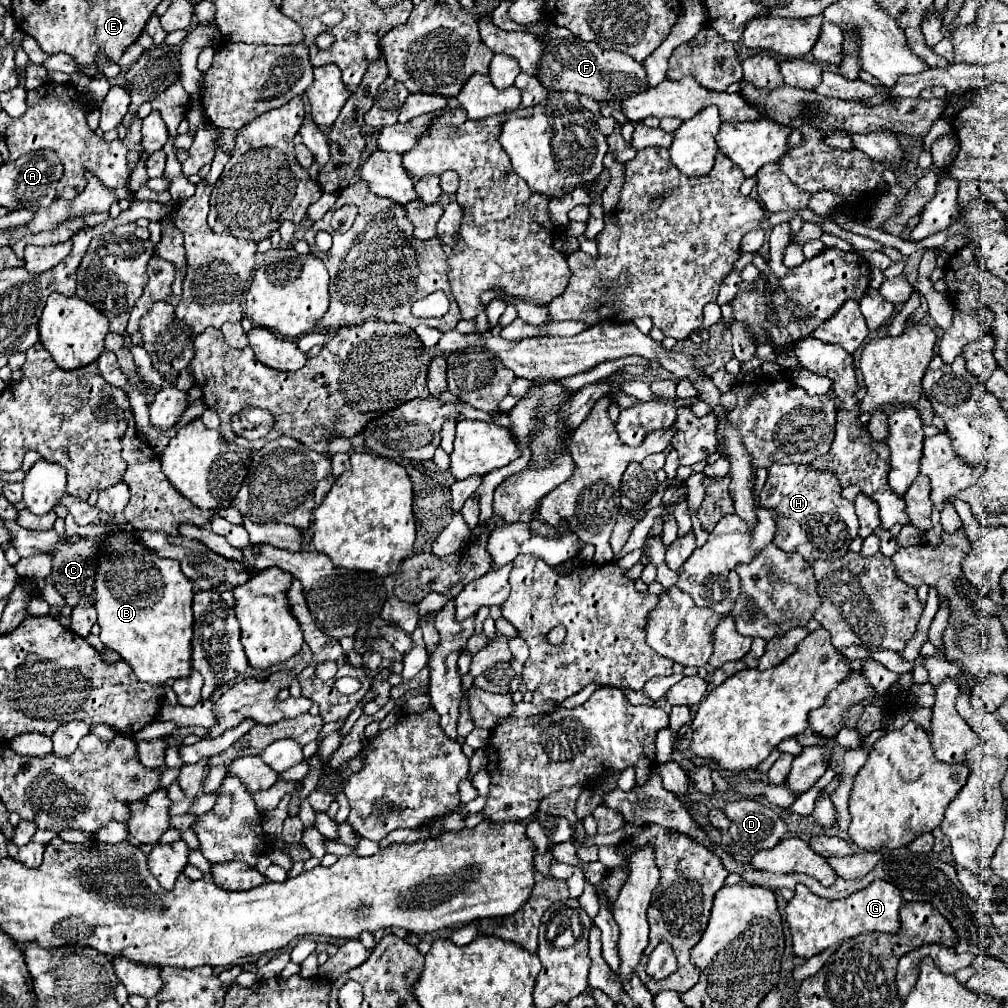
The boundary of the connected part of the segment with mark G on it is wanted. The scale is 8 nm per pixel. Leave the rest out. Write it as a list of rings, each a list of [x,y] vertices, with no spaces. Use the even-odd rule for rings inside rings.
[[[875,880],[867,888],[843,900],[819,898],[807,886],[797,884],[795,896],[785,908],[789,930],[793,936],[793,952],[795,956],[803,956],[805,960],[809,960],[811,956],[817,956],[829,946],[833,946],[835,942],[841,942],[859,934],[869,934],[869,932],[895,934],[901,928],[901,922],[899,922],[901,904],[903,904],[903,898],[899,888],[885,880]]]

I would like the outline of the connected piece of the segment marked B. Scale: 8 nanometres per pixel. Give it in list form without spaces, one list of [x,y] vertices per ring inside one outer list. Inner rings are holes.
[[[113,532],[105,534],[105,542],[101,544],[101,550],[103,550],[103,560],[99,562],[97,566],[97,576],[95,576],[95,608],[97,608],[97,614],[99,614],[99,620],[97,624],[101,626],[101,642],[105,644],[105,648],[111,648],[115,652],[119,652],[119,656],[133,668],[135,676],[141,680],[141,682],[149,682],[149,684],[155,684],[155,686],[165,686],[169,684],[171,680],[179,680],[179,678],[187,678],[189,672],[191,672],[191,638],[193,638],[193,610],[191,610],[191,604],[193,604],[193,586],[191,582],[183,576],[181,572],[181,566],[175,562],[175,560],[167,560],[167,558],[159,558],[157,554],[145,550],[141,544],[135,544],[135,540],[127,534],[127,532]]]

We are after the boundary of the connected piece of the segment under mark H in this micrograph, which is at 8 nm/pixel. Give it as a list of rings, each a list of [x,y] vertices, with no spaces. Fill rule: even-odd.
[[[771,464],[759,502],[767,500],[777,512],[775,546],[785,552],[799,552],[807,562],[841,558],[859,532],[853,502],[841,496],[841,484],[835,474],[819,472],[809,464]]]

